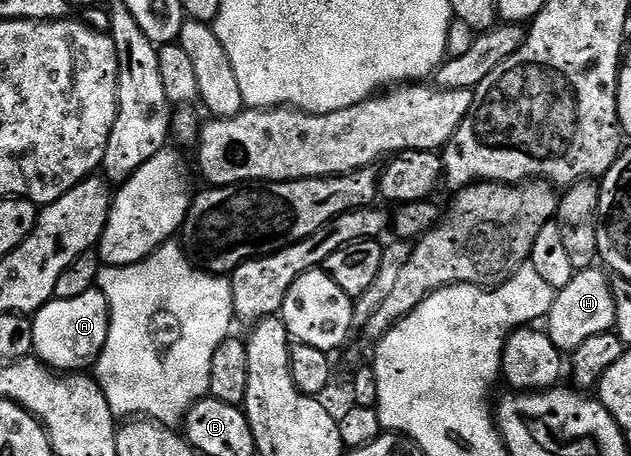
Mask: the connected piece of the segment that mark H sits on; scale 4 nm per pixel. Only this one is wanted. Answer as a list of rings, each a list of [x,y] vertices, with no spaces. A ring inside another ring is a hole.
[[[601,267],[579,269],[574,272],[567,287],[556,290],[547,318],[547,332],[551,343],[555,343],[555,347],[559,347],[562,354],[572,355],[586,339],[591,339],[591,335],[610,332],[614,323],[615,299],[610,274]]]

